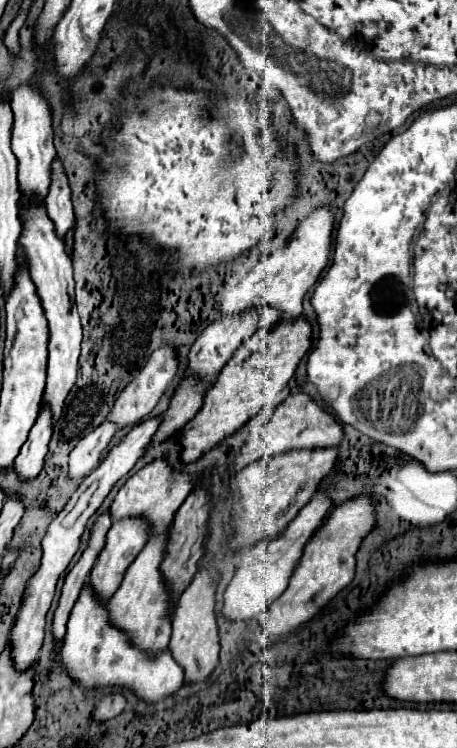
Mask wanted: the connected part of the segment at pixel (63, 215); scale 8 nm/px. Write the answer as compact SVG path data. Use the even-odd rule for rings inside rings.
M58 157L52 161L52 187L48 187L48 199L44 199L44 203L48 209L48 217L54 221L56 235L64 239L64 235L72 229L76 221L72 213L68 179L64 175L64 167Z

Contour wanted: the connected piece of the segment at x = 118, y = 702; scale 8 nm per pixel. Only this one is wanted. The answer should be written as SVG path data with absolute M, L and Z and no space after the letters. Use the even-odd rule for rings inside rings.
M104 695L92 711L92 723L108 721L108 719L120 715L124 705L126 705L126 699L122 695Z

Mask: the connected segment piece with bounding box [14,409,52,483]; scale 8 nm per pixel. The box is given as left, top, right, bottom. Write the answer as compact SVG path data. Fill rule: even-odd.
M46 409L40 411L34 427L30 429L28 441L22 445L16 461L14 461L14 469L20 477L20 481L28 483L32 479L36 479L42 471L44 465L44 457L48 453L48 443L50 443L50 413Z

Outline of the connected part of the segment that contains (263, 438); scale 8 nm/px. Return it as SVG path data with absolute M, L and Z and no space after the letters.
M298 393L298 395L290 395L282 405L278 405L278 409L274 411L274 417L264 425L262 435L254 435L250 437L238 451L238 455L234 457L234 461L230 463L230 475L234 475L238 469L244 469L246 465L260 461L268 455L282 455L288 453L292 449L310 449L312 447L336 447L342 439L342 425L322 409L322 405L314 403L308 395Z

